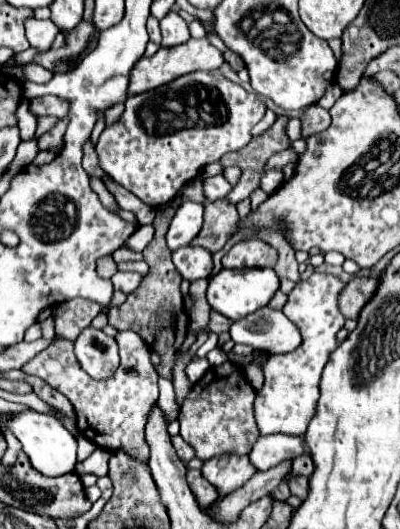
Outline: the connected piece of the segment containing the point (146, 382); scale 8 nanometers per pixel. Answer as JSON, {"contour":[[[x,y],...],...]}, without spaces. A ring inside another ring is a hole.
{"contour":[[[129,330],[117,332],[115,342],[119,346],[121,364],[115,370],[115,374],[105,380],[93,380],[81,370],[73,353],[74,342],[69,342],[69,340],[53,342],[47,350],[43,350],[33,360],[29,360],[21,368],[21,372],[39,376],[51,388],[55,388],[63,396],[67,396],[75,408],[79,432],[85,438],[89,438],[95,446],[99,446],[107,452],[123,450],[131,458],[147,464],[149,444],[145,442],[145,424],[147,424],[147,416],[159,396],[159,388],[157,388],[159,376],[153,368],[149,346],[141,340],[141,336],[137,336],[135,332],[129,332]]]}

